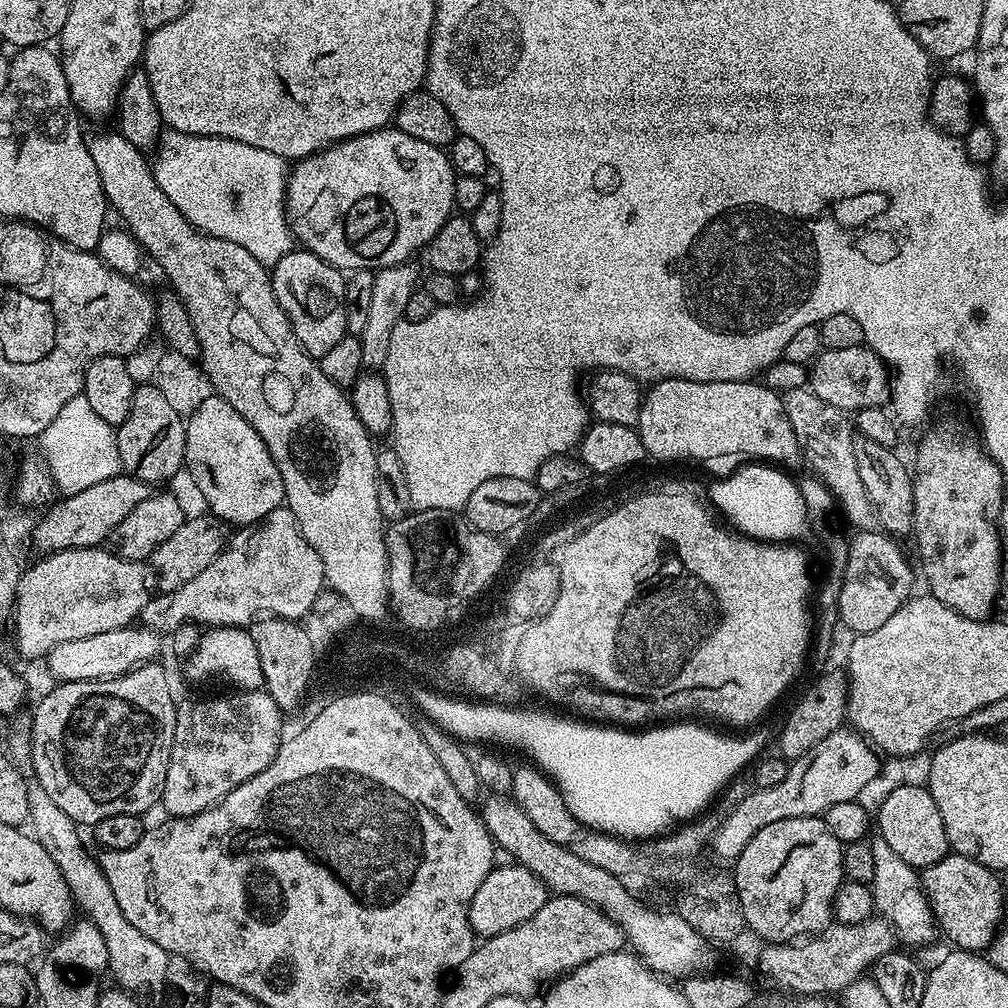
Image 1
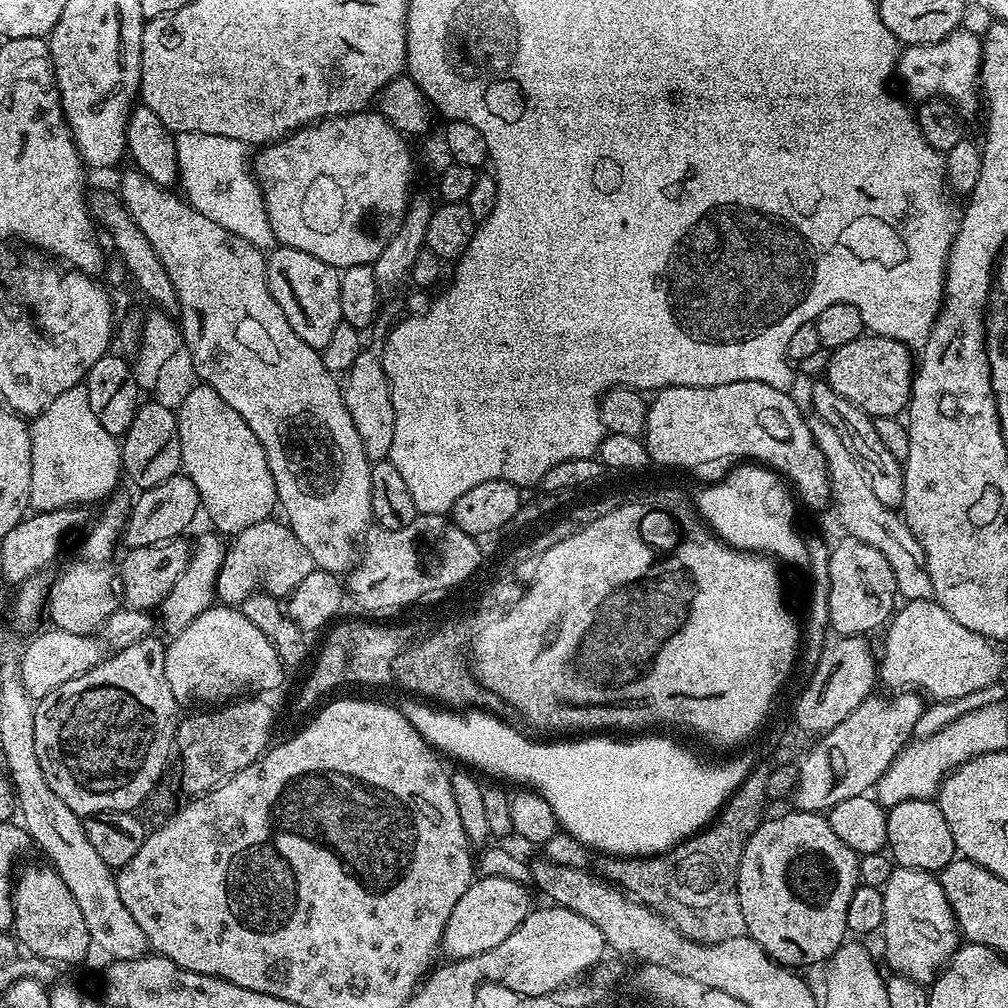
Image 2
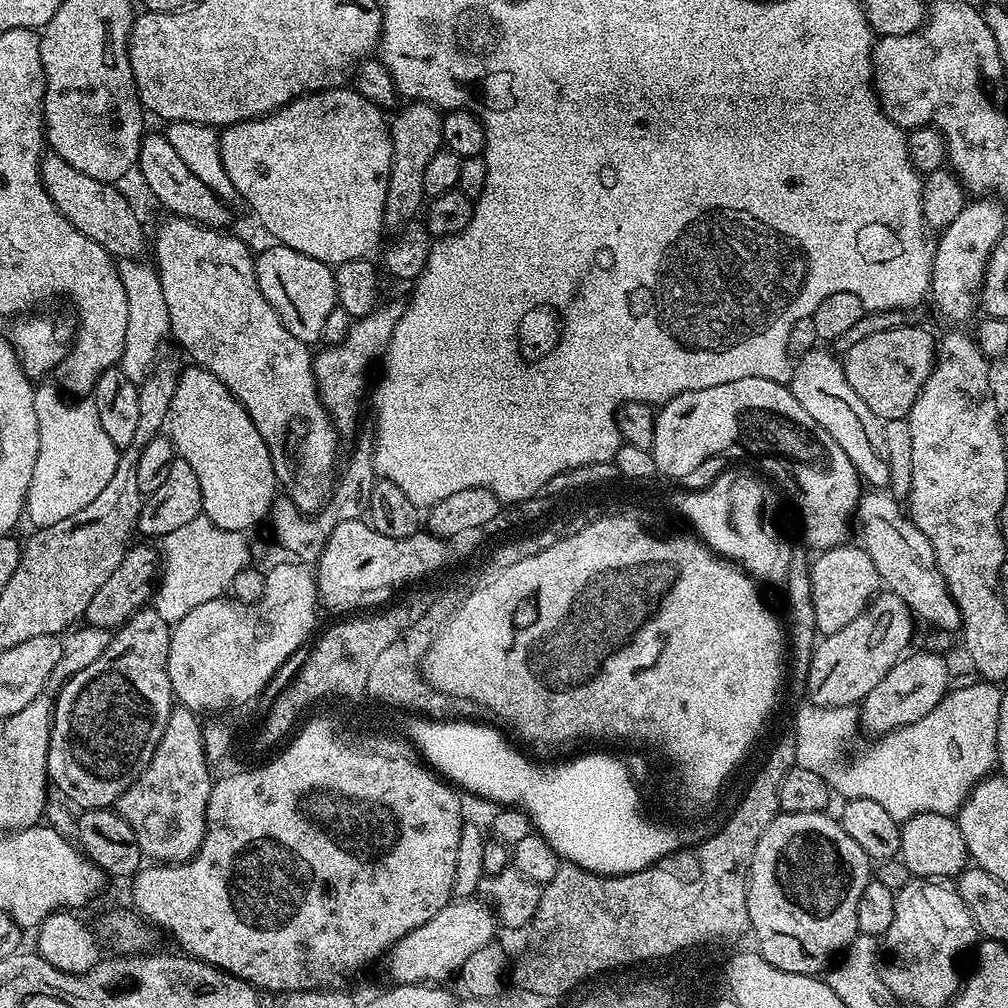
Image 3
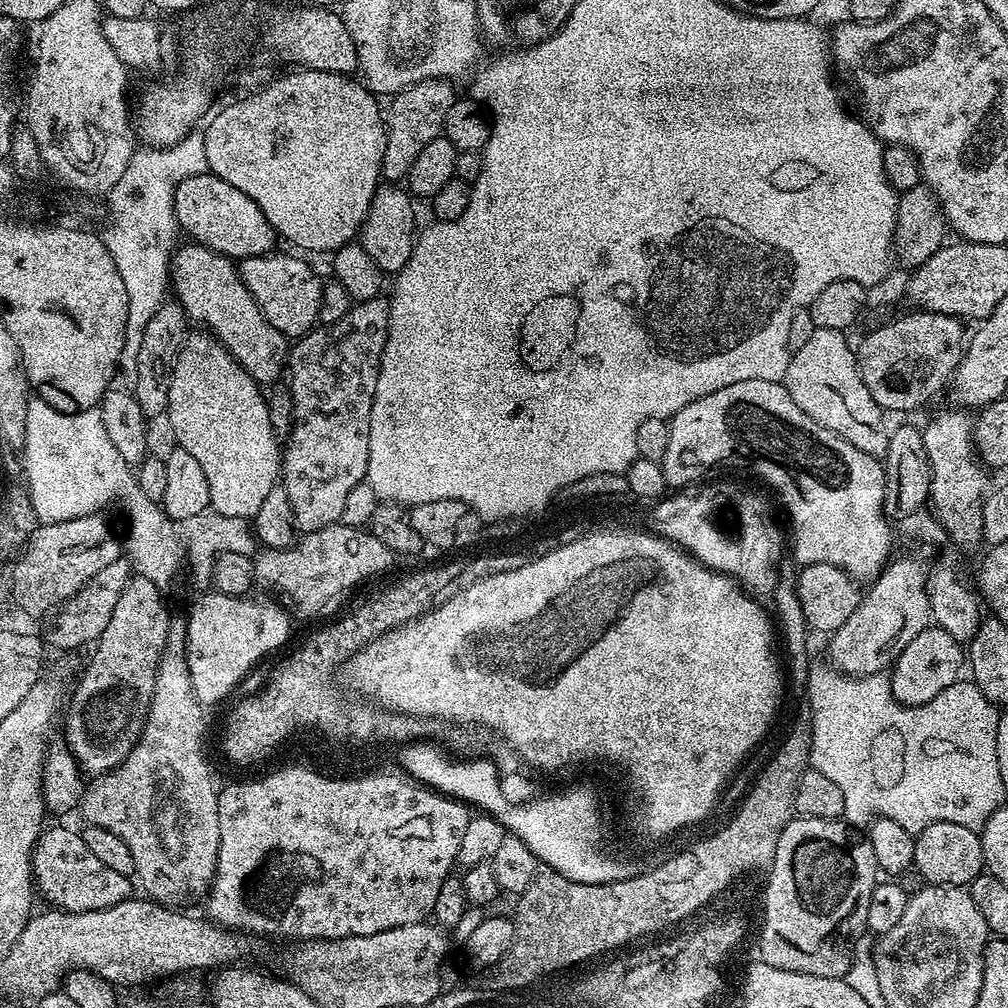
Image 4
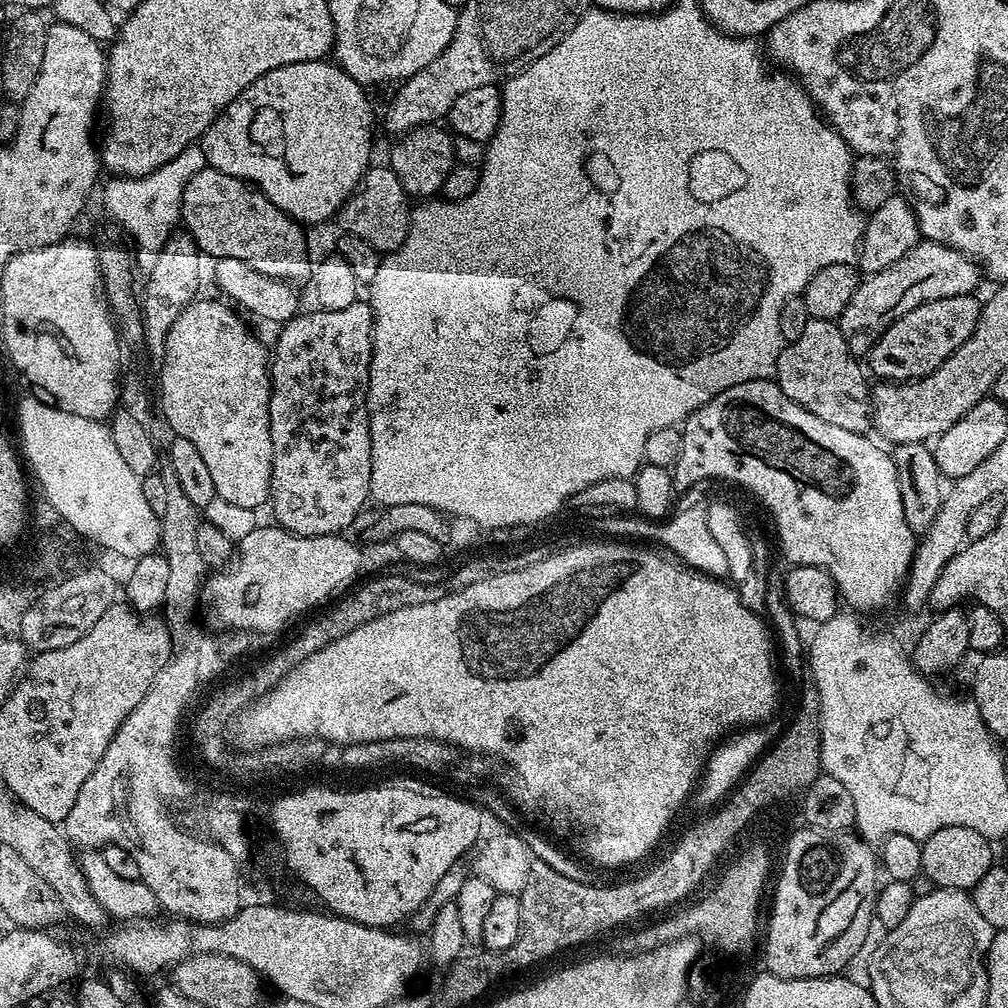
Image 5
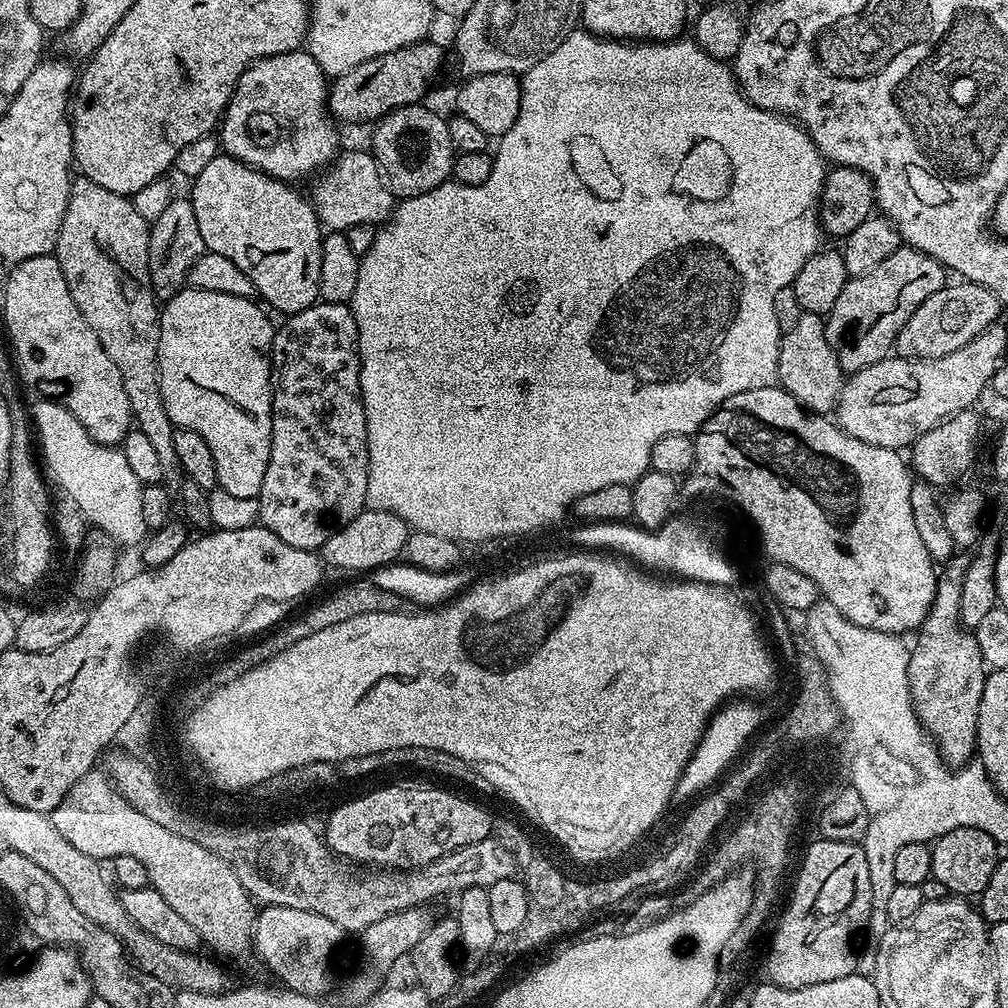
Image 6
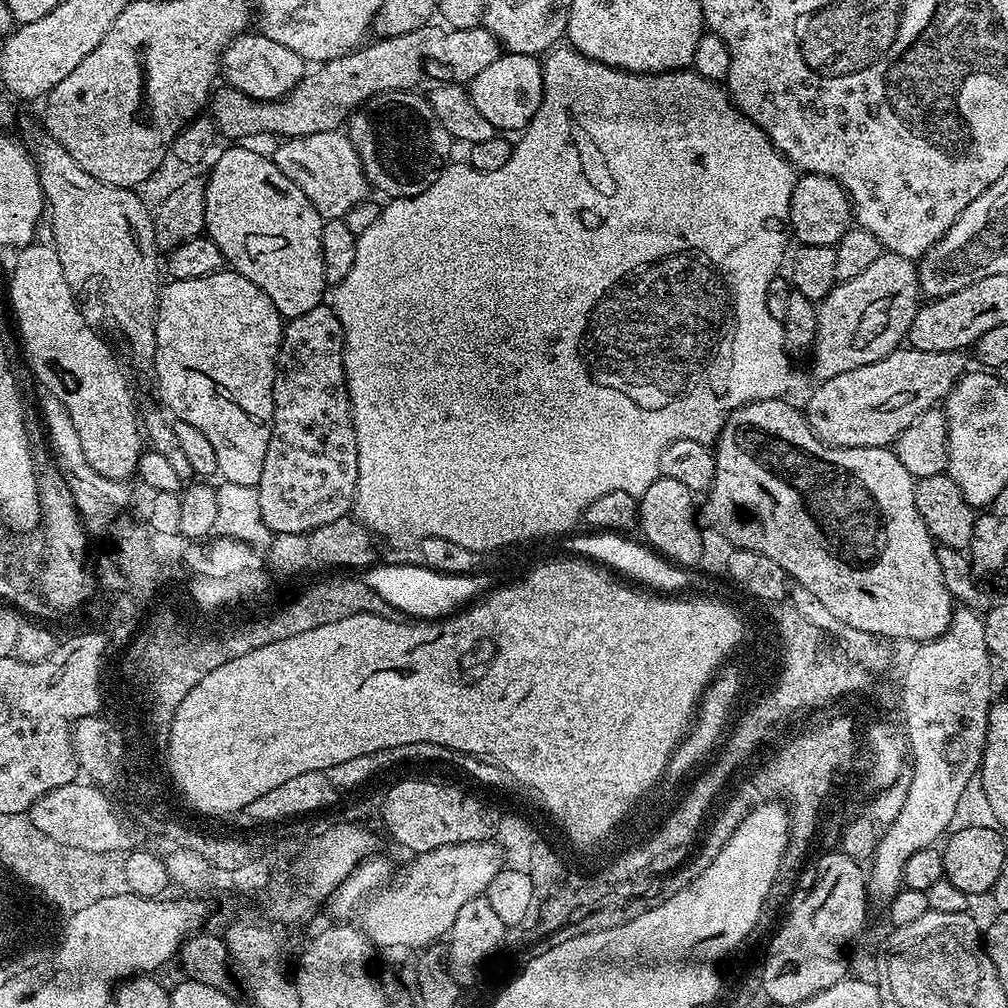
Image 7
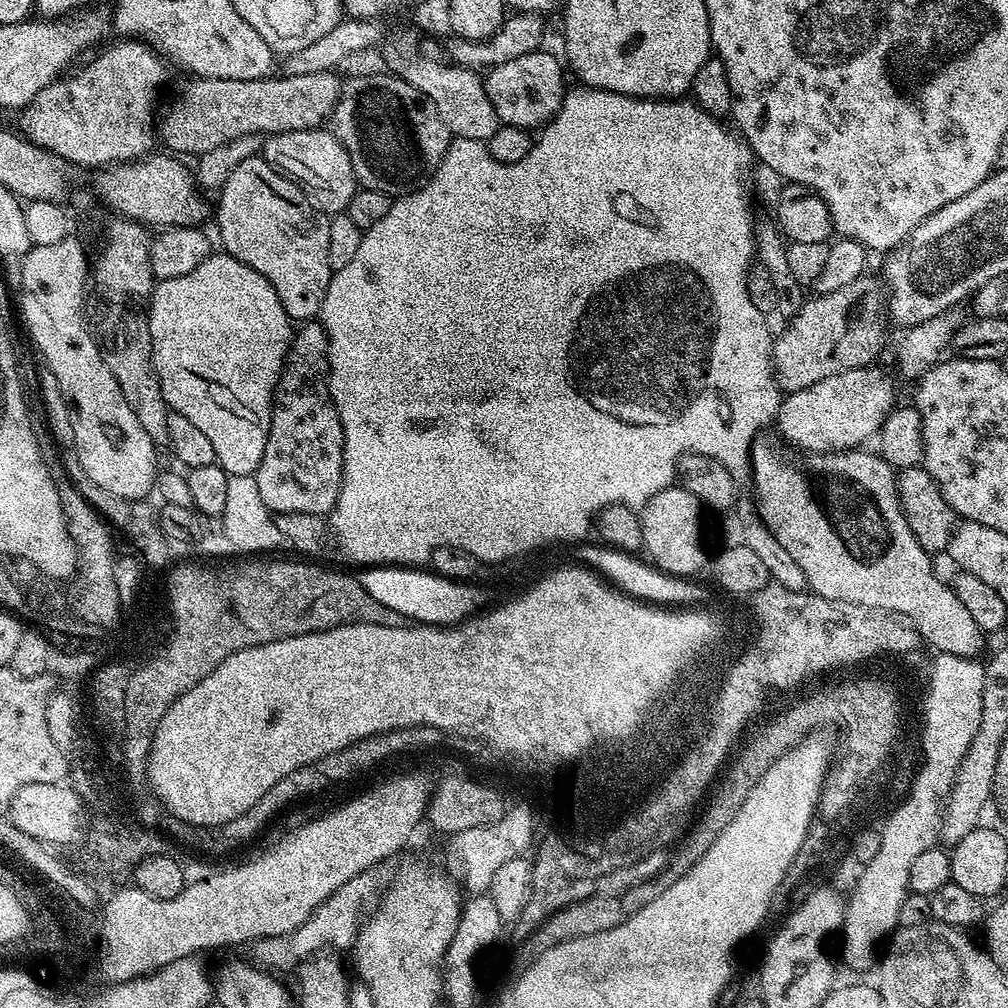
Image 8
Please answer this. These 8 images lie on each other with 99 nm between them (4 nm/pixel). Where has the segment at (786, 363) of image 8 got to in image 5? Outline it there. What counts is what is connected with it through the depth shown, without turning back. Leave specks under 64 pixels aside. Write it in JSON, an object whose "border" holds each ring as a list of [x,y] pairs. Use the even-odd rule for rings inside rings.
{"border":[[[921,239],[914,250],[894,262],[894,266],[861,279],[858,290],[854,290],[854,298],[846,302],[846,310],[842,310],[838,323],[850,350],[867,354],[882,333],[898,318],[902,318],[902,314],[910,314],[914,306],[922,306],[938,298],[973,295],[980,280],[982,272],[975,260],[944,244]]]}

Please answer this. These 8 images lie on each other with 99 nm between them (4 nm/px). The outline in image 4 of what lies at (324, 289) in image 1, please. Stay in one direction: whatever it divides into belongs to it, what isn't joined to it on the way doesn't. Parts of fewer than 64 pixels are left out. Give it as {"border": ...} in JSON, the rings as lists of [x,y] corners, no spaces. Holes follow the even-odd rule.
{"border":[[[273,250],[267,256],[251,256],[239,261],[240,277],[266,322],[286,337],[299,338],[317,327],[324,284],[306,261],[280,251]]]}

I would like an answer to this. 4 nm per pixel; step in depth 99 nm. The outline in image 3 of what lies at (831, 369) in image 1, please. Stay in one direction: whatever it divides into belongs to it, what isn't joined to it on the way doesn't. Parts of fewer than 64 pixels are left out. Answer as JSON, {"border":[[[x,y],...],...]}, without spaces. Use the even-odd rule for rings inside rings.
{"border":[[[909,322],[900,328],[870,334],[842,356],[846,382],[883,421],[907,417],[936,366],[937,337],[924,328],[915,328],[914,324]]]}

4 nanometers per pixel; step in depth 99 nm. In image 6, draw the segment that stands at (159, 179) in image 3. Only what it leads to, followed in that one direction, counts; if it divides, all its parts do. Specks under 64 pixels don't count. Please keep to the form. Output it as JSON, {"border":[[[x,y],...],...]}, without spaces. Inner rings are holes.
{"border":[[[219,155],[201,166],[190,193],[205,249],[214,254],[222,254],[222,258],[230,258],[230,262],[234,262],[234,266],[238,266],[238,270],[250,278],[255,295],[269,309],[277,308],[284,312],[285,317],[306,310],[320,300],[318,270],[322,225],[316,217],[315,208],[305,197],[303,200],[289,183],[251,168],[233,156]]]}

